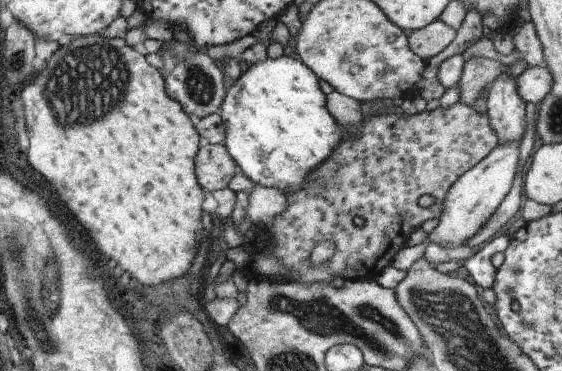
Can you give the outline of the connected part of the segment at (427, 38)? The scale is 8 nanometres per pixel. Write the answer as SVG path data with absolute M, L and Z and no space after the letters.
M440 19L429 22L422 28L408 32L408 48L423 61L438 54L454 38L455 31Z

